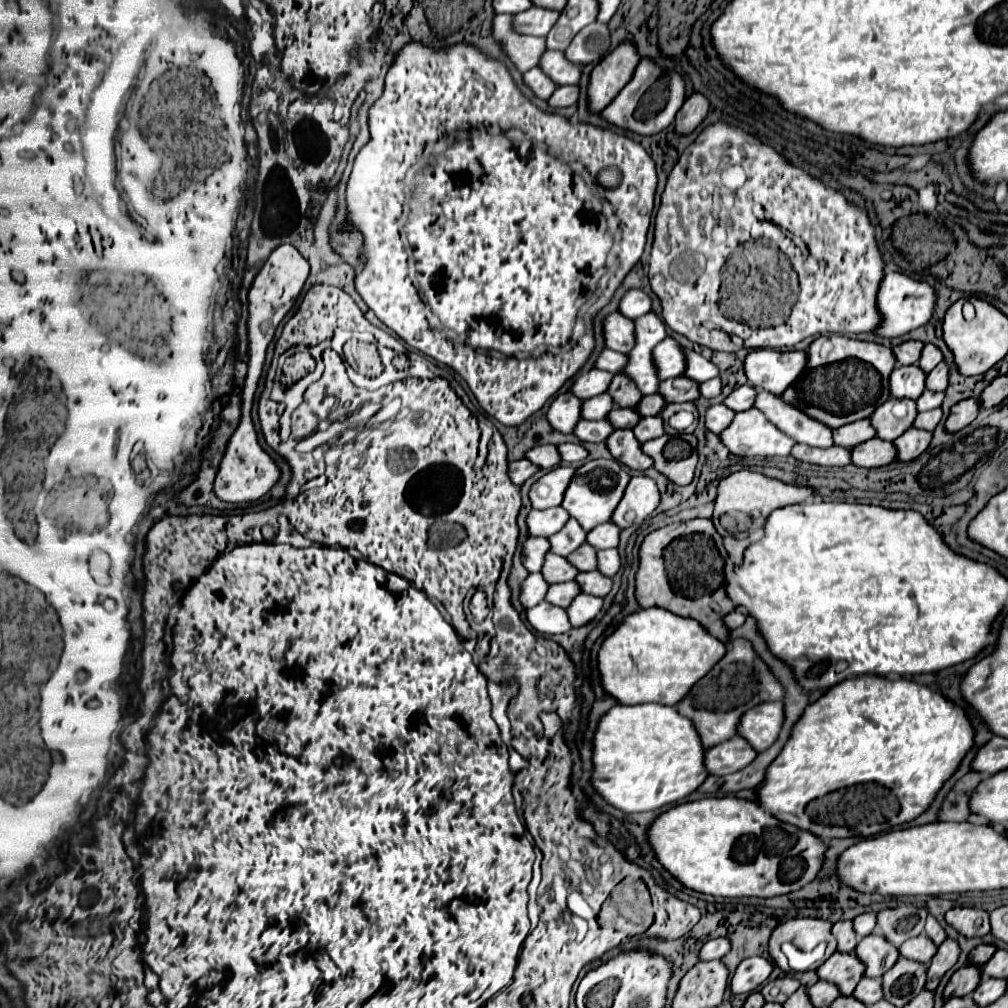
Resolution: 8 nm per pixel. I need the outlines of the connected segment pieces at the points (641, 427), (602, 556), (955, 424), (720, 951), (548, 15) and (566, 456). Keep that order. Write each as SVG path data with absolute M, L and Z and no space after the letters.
M652 416L652 418L640 418L640 422L634 426L634 436L640 444L644 444L646 440L652 440L652 438L658 438L664 434L664 428L662 428L662 420L658 420L658 416Z
M600 550L598 552L598 572L604 576L614 576L620 568L618 550Z
M962 400L950 408L950 416L944 422L946 432L958 432L966 428L978 414L978 402L976 400Z
M714 938L714 940L708 940L700 948L698 958L700 960L720 960L728 950L730 950L730 940L728 938Z
M532 6L526 12L520 12L514 16L512 28L518 34L546 36L546 32L554 26L554 20L558 20L558 12L550 12L550 10Z
M558 444L558 452L562 462L572 462L572 464L582 462L588 456L588 452L580 444Z

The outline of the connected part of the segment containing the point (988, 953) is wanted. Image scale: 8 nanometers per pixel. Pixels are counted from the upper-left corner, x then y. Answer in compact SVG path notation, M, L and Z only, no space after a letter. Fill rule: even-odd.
M980 944L980 946L976 946L976 948L970 952L970 964L972 964L972 966L984 966L984 964L992 958L994 952L996 952L994 946Z

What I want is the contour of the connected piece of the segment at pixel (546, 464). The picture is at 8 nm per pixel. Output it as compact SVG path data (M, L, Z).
M544 444L544 446L536 446L536 448L530 448L526 452L526 460L530 460L534 466L538 468L554 468L560 464L558 460L558 452L556 452L556 446L552 444Z

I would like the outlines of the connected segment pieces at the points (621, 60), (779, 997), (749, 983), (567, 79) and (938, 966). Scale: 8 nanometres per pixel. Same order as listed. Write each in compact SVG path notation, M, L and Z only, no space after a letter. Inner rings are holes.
M622 42L614 52L604 56L600 64L596 64L590 72L590 82L586 90L588 110L602 112L628 84L638 62L640 56L632 42Z
M786 974L786 976L782 976L782 978L776 978L776 980L768 982L768 984L764 984L762 990L760 990L760 994L764 996L766 1002L784 1004L786 998L790 998L792 992L796 992L798 988L800 988L800 982L798 982L794 976Z
M752 956L738 964L732 980L730 990L732 994L750 994L754 992L774 970L774 964L768 958Z
M546 50L546 52L540 56L538 68L540 68L556 86L578 84L580 72L582 72L582 66L566 64L566 58L562 56L562 52L554 52L554 50Z
M944 940L938 946L938 952L934 954L930 966L928 966L928 978L926 978L926 990L936 990L940 984L940 978L956 964L960 954L960 948L954 940Z

